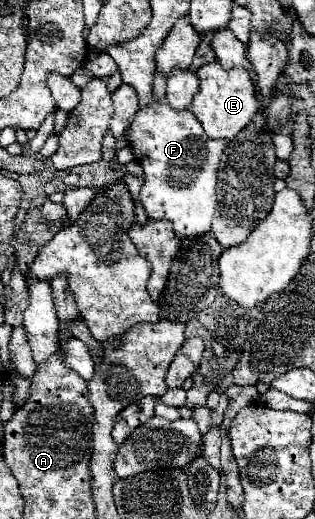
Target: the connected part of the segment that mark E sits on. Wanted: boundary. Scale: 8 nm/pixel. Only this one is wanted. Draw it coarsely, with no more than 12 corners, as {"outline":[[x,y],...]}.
{"outline":[[200,67],[190,105],[210,139],[232,141],[260,111],[252,75]]}

